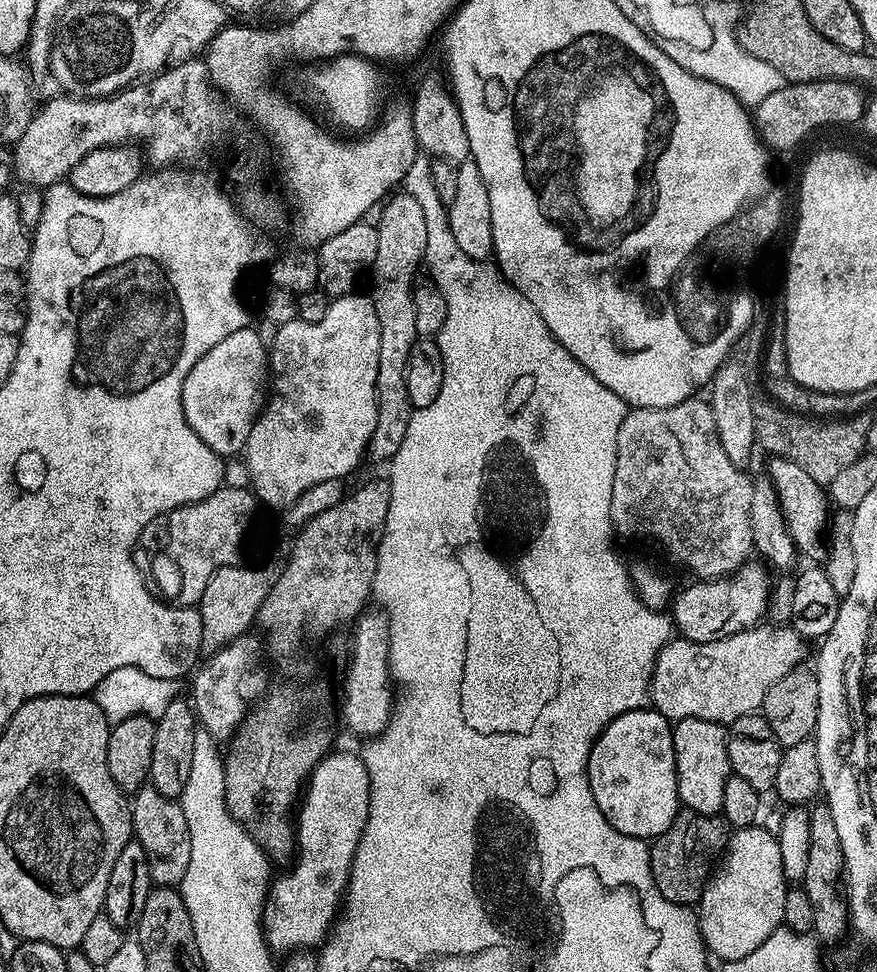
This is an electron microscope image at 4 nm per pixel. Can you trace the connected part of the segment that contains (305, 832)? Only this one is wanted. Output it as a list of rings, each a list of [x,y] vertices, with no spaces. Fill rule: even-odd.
[[[332,750],[316,763],[316,769],[312,771],[303,789],[298,819],[294,824],[297,849],[294,853],[294,863],[291,865],[293,868],[285,876],[277,875],[271,881],[268,900],[264,906],[264,934],[268,937],[268,947],[273,953],[296,954],[301,950],[308,950],[304,948],[315,949],[323,945],[342,908],[342,897],[348,887],[348,867],[352,865],[356,847],[362,838],[362,830],[366,826],[369,794],[370,778],[366,774],[363,760],[355,751]]]

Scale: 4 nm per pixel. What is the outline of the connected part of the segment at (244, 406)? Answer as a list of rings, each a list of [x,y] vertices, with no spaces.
[[[254,328],[234,330],[230,338],[222,338],[218,346],[206,350],[206,354],[194,362],[194,370],[190,370],[190,374],[186,374],[186,382],[182,382],[182,410],[190,430],[194,430],[194,434],[198,434],[198,438],[202,438],[202,442],[206,442],[206,446],[222,458],[243,453],[250,430],[266,403],[266,389],[270,384],[270,352],[266,340]]]

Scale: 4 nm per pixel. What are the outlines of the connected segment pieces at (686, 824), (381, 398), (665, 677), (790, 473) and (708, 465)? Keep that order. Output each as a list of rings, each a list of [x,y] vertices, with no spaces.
[[[687,810],[677,812],[671,826],[651,841],[648,854],[652,877],[662,898],[675,904],[695,905],[728,846],[729,835],[730,829],[723,815],[707,816]]]
[[[403,190],[389,195],[383,201],[384,209],[382,218],[375,228],[378,234],[378,254],[371,265],[372,289],[370,295],[374,302],[374,314],[378,314],[378,382],[376,383],[376,405],[378,406],[378,418],[374,426],[372,441],[368,444],[367,455],[376,460],[391,461],[393,454],[402,444],[402,438],[406,436],[406,426],[410,426],[410,418],[413,414],[410,394],[406,390],[406,362],[410,358],[410,350],[418,339],[414,326],[414,298],[412,289],[414,279],[412,275],[416,267],[424,264],[424,251],[426,250],[426,217],[422,215],[422,206],[410,194]]]
[[[757,626],[748,628],[744,632],[738,634],[730,634],[730,638],[718,638],[718,642],[690,642],[683,638],[673,638],[664,645],[662,651],[656,656],[656,664],[652,668],[652,680],[648,683],[648,695],[650,704],[655,711],[660,712],[668,719],[669,722],[677,720],[685,720],[686,718],[702,718],[709,720],[715,724],[729,725],[738,718],[743,716],[751,716],[763,705],[766,694],[770,690],[770,686],[774,686],[774,682],[778,682],[778,678],[783,678],[784,675],[790,674],[790,670],[794,670],[804,657],[804,647],[806,641],[803,636],[799,636],[791,626]]]
[[[773,456],[768,460],[767,479],[776,488],[781,513],[788,524],[788,535],[796,543],[796,551],[801,557],[809,556],[809,561],[820,562],[828,554],[826,533],[830,523],[830,500],[825,489],[802,466],[790,462],[781,456]]]
[[[693,398],[691,400],[683,400],[678,406],[666,406],[665,408],[632,408],[628,415],[624,417],[622,426],[618,430],[618,446],[616,447],[616,461],[614,462],[614,490],[610,490],[610,518],[612,520],[612,527],[617,537],[625,536],[628,540],[649,540],[652,544],[657,544],[670,559],[676,564],[685,564],[690,571],[693,572],[693,577],[699,578],[701,581],[718,580],[725,576],[730,576],[734,572],[739,572],[745,564],[749,563],[750,557],[753,555],[754,545],[751,536],[751,516],[750,516],[750,502],[751,490],[753,481],[748,480],[747,471],[744,468],[736,468],[734,462],[730,462],[730,458],[726,458],[726,450],[722,450],[722,442],[718,442],[718,430],[714,426],[714,414],[712,413],[712,405],[707,399]]]

